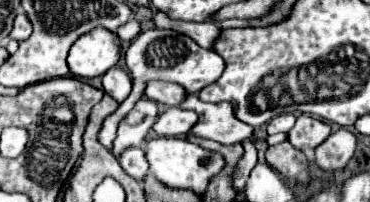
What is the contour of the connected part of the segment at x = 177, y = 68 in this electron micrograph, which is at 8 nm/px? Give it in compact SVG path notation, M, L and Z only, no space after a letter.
M148 29L144 33L140 33L136 39L132 39L128 51L126 51L126 67L130 69L132 75L132 93L128 99L124 99L120 103L120 107L106 119L106 123L102 125L100 131L100 139L106 143L106 147L110 149L110 143L114 141L116 135L116 127L118 121L122 121L124 115L130 113L130 109L134 107L134 103L138 101L136 95L142 95L142 85L148 81L172 81L172 83L180 83L182 87L186 87L188 93L196 93L202 87L206 87L208 83L214 83L214 79L218 79L224 71L224 61L216 51L206 51L202 49L196 41L192 41L190 37L172 31L172 29Z

